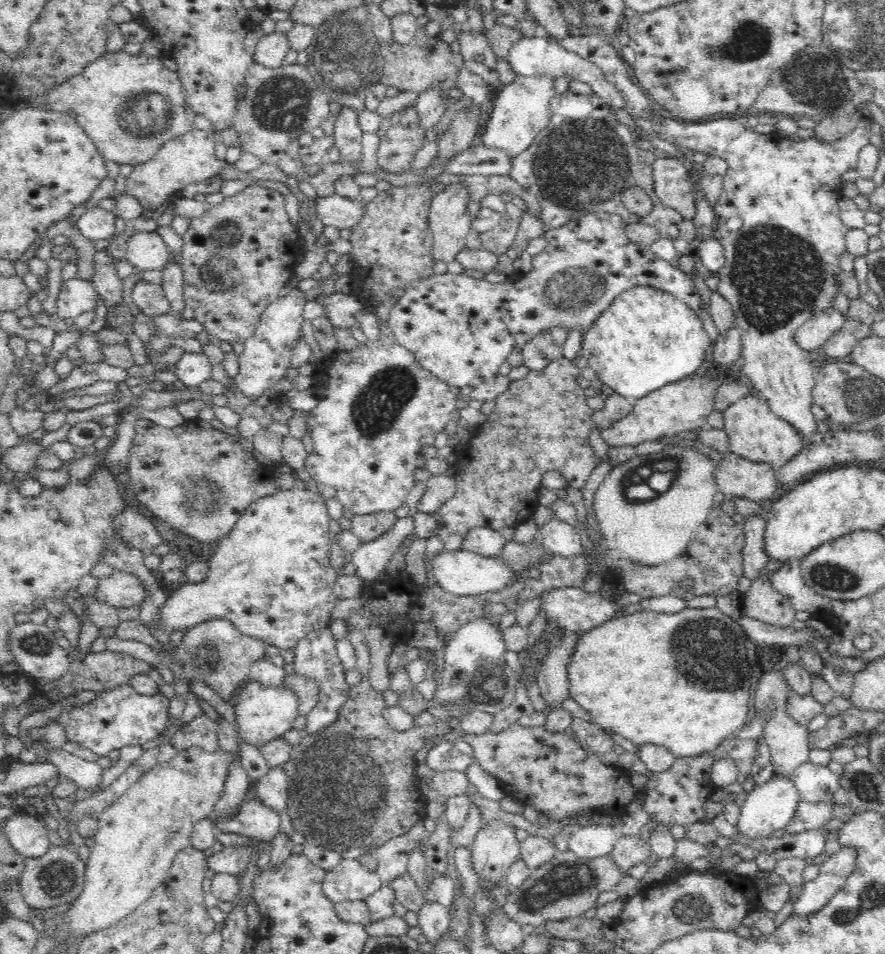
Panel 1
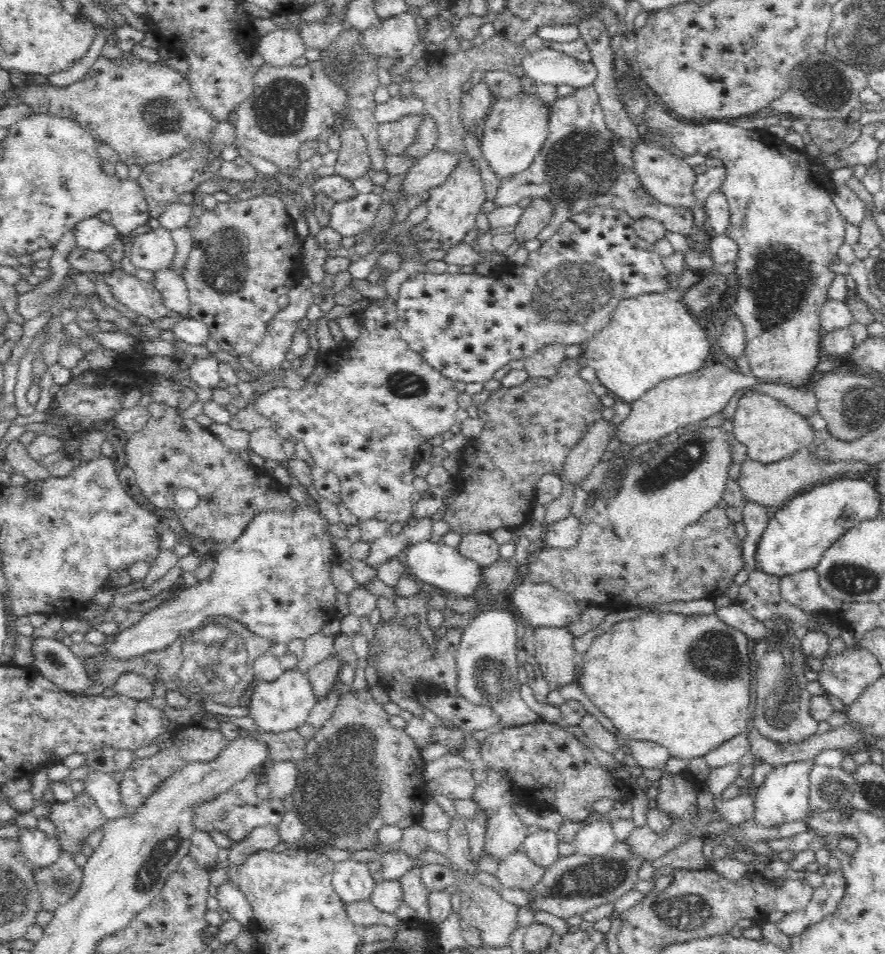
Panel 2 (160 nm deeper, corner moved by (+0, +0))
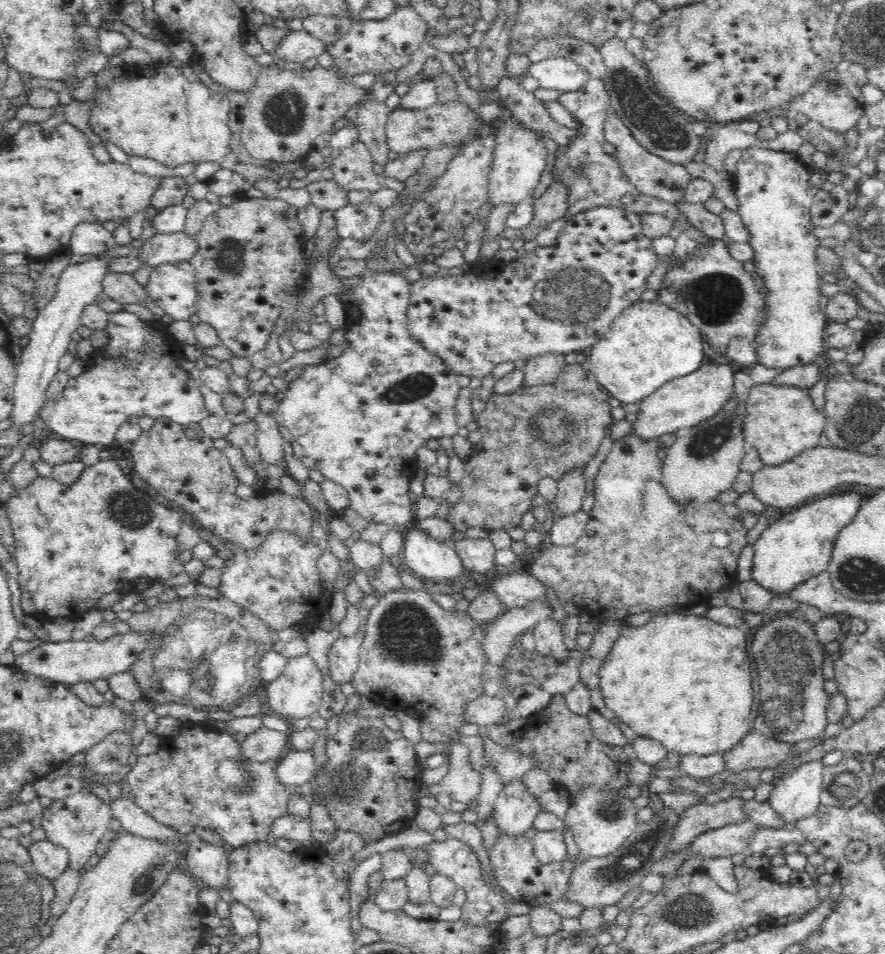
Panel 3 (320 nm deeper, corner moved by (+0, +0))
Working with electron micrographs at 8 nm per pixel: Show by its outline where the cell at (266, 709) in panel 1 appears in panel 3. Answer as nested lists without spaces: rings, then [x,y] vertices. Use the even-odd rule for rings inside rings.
[[[308,654],[288,660],[285,670],[276,680],[269,683],[263,682],[260,687],[260,690],[264,689],[268,714],[284,718],[287,722],[317,716],[322,700],[322,681],[322,672]]]

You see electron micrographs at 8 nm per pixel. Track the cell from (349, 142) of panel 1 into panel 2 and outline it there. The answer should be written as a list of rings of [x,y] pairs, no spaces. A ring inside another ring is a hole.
[[[354,121],[336,133],[339,135],[341,147],[338,150],[336,165],[333,166],[335,174],[354,181],[370,172],[371,156],[367,140]]]

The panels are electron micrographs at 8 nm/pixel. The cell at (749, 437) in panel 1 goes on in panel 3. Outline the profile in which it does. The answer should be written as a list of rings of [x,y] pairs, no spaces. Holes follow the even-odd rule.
[[[771,383],[754,384],[745,401],[747,416],[742,422],[743,448],[758,451],[762,464],[782,464],[798,456],[798,453],[819,445],[818,438],[823,432],[825,416],[814,407],[808,389],[773,387]]]

